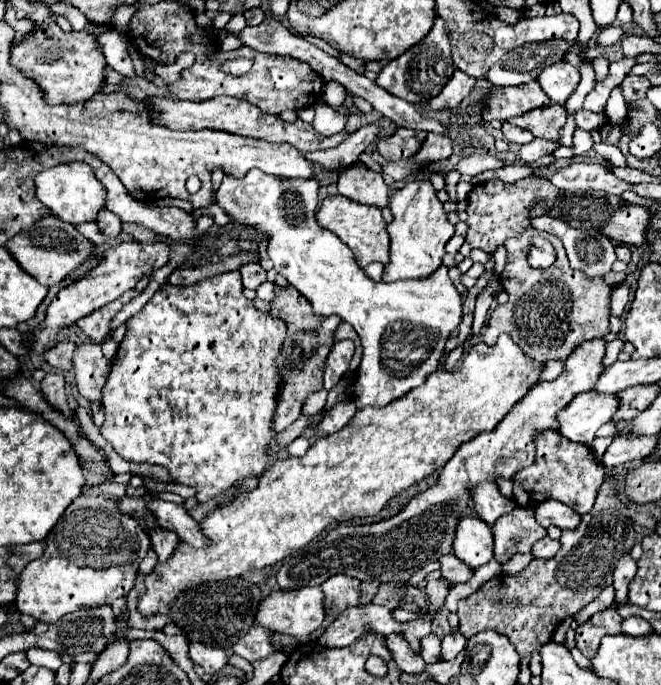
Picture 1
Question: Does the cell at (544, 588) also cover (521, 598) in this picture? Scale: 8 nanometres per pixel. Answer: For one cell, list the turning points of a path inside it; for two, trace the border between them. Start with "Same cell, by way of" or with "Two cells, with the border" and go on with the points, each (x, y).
Same cell, by way of (533, 594)

